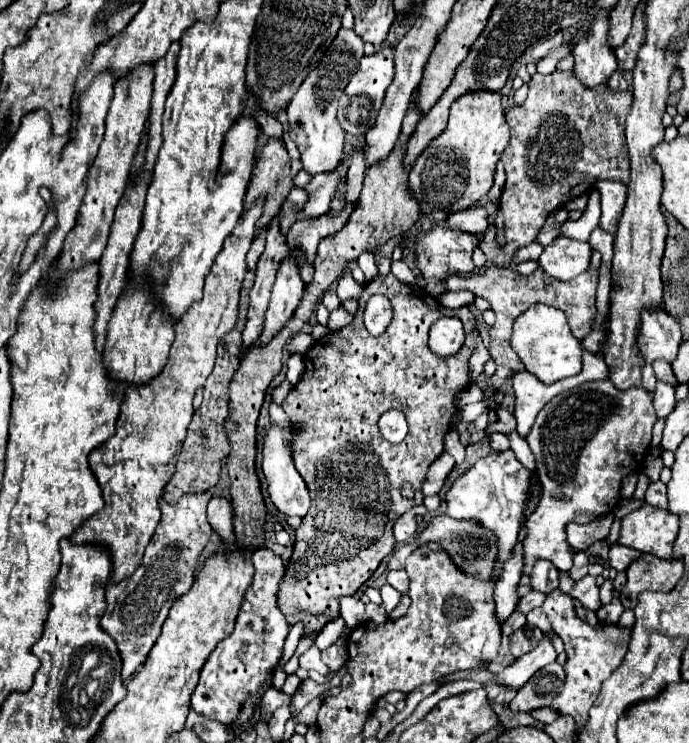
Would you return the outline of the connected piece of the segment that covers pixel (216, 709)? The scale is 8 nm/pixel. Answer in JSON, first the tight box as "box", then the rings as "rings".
{"box":[192,547,290,725],"rings":[[[264,547],[252,553],[252,563],[256,573],[252,585],[246,589],[246,597],[240,607],[236,627],[232,635],[222,639],[216,645],[216,649],[208,655],[200,673],[200,683],[192,693],[192,709],[204,717],[214,717],[224,725],[232,725],[232,721],[240,713],[242,703],[254,691],[258,691],[262,683],[272,681],[272,669],[282,657],[284,639],[290,631],[286,617],[276,605],[276,591],[286,565],[278,555]]]}

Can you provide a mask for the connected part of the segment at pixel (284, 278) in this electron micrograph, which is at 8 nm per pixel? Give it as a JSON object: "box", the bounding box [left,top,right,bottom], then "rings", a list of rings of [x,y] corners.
{"box":[256,259,304,347],"rings":[[[292,259],[282,261],[278,275],[276,275],[276,283],[272,287],[272,299],[266,311],[264,331],[256,347],[262,347],[262,343],[268,343],[286,325],[290,315],[294,315],[302,299],[302,293],[304,293],[304,283],[300,279],[298,267],[294,267]]]}

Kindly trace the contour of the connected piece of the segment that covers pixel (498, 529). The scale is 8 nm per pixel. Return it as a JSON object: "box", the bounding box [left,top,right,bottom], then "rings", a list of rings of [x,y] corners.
{"box":[446,449,530,581],"rings":[[[510,449],[502,453],[488,455],[484,459],[478,459],[468,471],[458,475],[446,493],[446,513],[454,519],[478,519],[482,527],[490,529],[498,537],[498,563],[494,567],[492,579],[496,581],[504,559],[510,555],[512,545],[516,545],[518,531],[522,527],[522,515],[524,515],[524,503],[526,503],[526,491],[530,483],[530,471],[518,463],[514,453]]]}

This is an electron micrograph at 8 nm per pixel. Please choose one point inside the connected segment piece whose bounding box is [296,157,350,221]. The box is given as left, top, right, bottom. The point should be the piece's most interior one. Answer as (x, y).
(320, 190)

